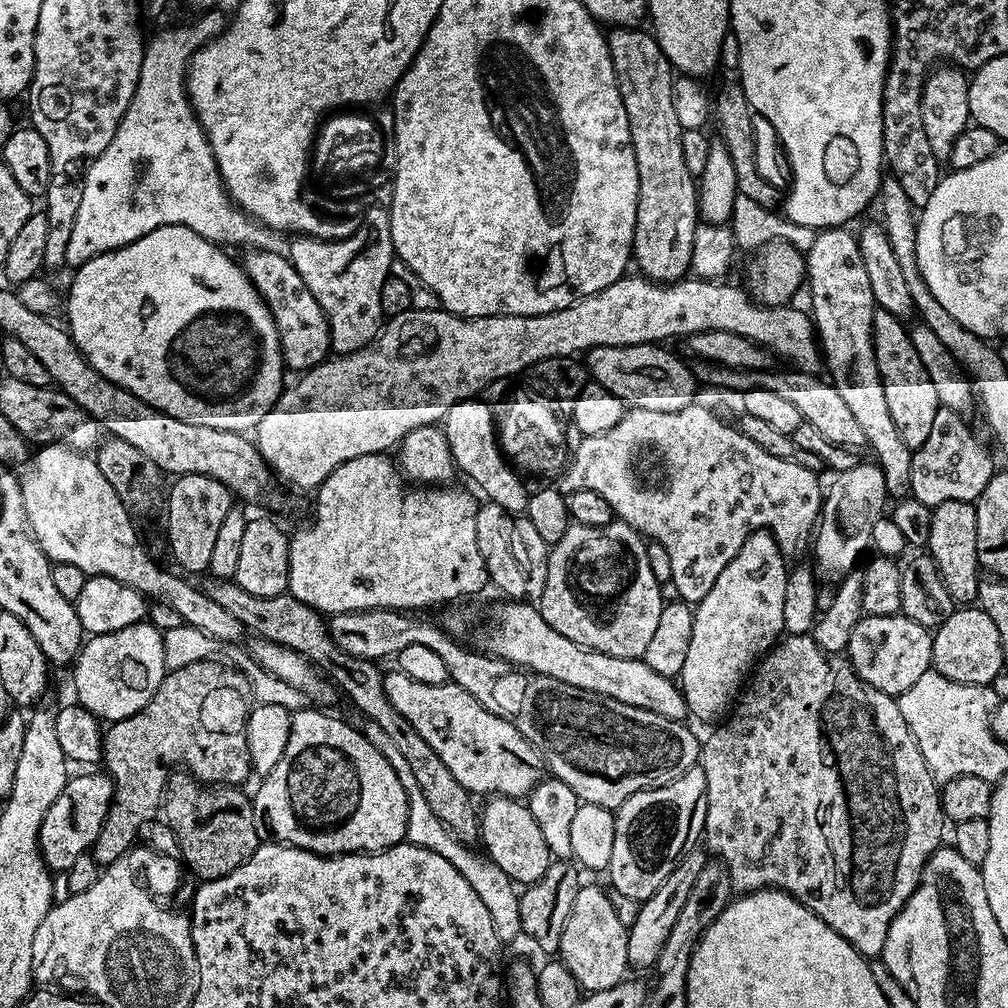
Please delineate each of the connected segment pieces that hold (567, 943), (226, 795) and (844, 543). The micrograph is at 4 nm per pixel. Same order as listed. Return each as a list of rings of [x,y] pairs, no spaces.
[[[585,883],[578,890],[574,898],[574,906],[570,906],[570,918],[566,918],[566,927],[562,930],[562,942],[558,959],[561,964],[574,974],[574,978],[580,983],[585,993],[607,990],[617,986],[629,975],[628,959],[626,958],[626,942],[628,941],[628,930],[622,924],[621,919],[611,905],[611,898],[607,891],[602,890],[596,884]]]
[[[187,770],[173,771],[168,777],[162,816],[177,836],[180,860],[201,881],[230,874],[230,870],[245,864],[262,843],[261,829],[254,826],[249,793],[240,791],[244,790],[236,786],[209,786]]]
[[[858,462],[832,479],[821,503],[821,519],[814,532],[814,548],[816,544],[816,568],[821,578],[830,584],[837,584],[857,567],[856,562],[863,550],[869,549],[873,526],[882,517],[888,502],[888,491],[885,475],[874,462]]]

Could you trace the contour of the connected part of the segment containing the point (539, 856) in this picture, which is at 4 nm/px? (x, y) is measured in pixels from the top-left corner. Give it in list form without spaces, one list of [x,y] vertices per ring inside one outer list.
[[[493,796],[483,805],[479,813],[480,838],[486,849],[488,859],[495,862],[503,872],[517,885],[527,886],[540,880],[548,867],[554,862],[552,851],[546,846],[546,838],[542,838],[542,830],[538,830],[538,822],[534,822],[534,814],[530,814],[527,803],[511,796]]]

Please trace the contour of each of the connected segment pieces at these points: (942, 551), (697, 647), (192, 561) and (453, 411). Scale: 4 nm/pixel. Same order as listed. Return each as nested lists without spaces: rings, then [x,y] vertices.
[[[973,501],[942,502],[932,509],[926,552],[934,558],[953,602],[960,606],[975,605],[982,569],[978,562],[978,514]]]
[[[767,529],[752,532],[738,554],[718,574],[706,598],[695,605],[690,647],[678,677],[689,715],[694,720],[709,724],[719,721],[731,709],[753,666],[781,639],[785,594],[790,583],[786,564],[771,532]]]
[[[186,474],[171,481],[166,492],[168,548],[173,558],[185,568],[185,573],[208,572],[210,553],[214,550],[218,530],[233,506],[234,497],[228,487],[214,478],[202,474]]]
[[[480,398],[463,400],[450,406],[442,427],[457,469],[461,473],[465,472],[488,495],[486,497],[489,501],[502,506],[513,515],[521,515],[528,509],[530,490],[524,486],[520,480],[521,475],[509,463],[500,447],[498,424],[494,416],[492,420],[492,408],[491,403]]]

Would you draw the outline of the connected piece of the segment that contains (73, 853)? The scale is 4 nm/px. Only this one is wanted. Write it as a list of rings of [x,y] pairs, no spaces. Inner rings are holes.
[[[84,770],[81,776],[73,775],[68,784],[54,798],[50,810],[46,810],[46,818],[40,827],[40,851],[44,854],[44,863],[56,874],[67,873],[70,866],[74,866],[74,858],[85,855],[91,849],[92,843],[98,838],[102,830],[102,822],[106,822],[106,814],[112,805],[112,778],[103,771],[92,772],[96,770]]]

